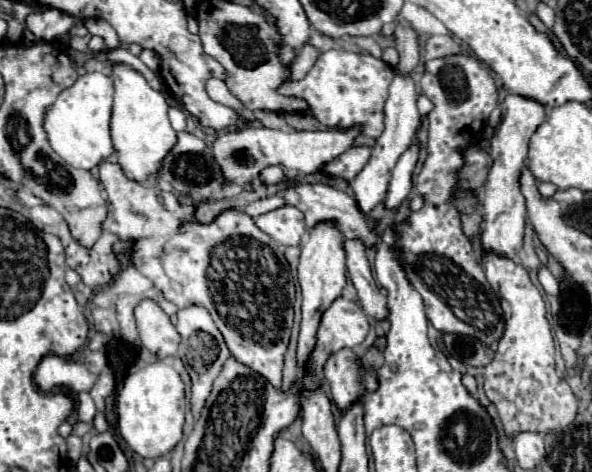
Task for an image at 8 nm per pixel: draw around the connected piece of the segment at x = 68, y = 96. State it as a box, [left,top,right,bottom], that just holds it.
[45,72,113,181]

